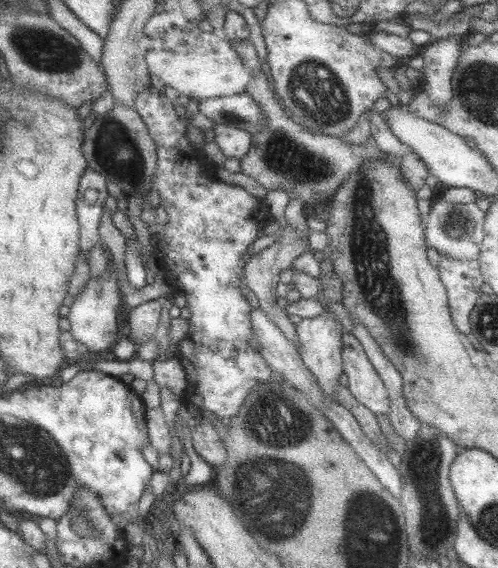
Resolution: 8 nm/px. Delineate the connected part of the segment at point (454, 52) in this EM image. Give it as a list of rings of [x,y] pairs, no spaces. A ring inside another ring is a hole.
[[[460,36],[431,40],[420,48],[423,58],[422,75],[424,76],[424,92],[434,101],[435,106],[446,106],[452,96],[451,75],[461,57]]]

